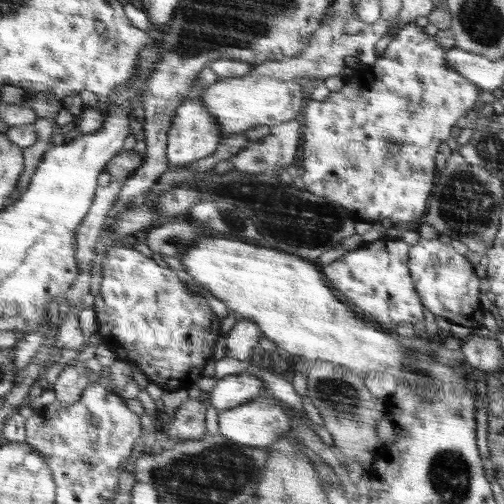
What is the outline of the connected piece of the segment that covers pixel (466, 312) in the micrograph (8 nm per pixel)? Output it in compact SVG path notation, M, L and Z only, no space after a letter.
M420 238L410 248L408 269L422 306L434 316L476 331L482 328L486 310L478 300L481 280L466 255L461 255L453 245L442 243L440 239Z

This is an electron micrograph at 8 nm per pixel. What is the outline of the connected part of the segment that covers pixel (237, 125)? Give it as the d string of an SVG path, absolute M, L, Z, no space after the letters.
M264 75L219 78L200 95L204 107L217 117L221 138L244 132L258 124L273 127L296 119L302 113L304 98L304 86L294 79L282 81L278 77Z

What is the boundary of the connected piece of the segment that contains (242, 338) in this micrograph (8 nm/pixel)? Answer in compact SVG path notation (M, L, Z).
M237 318L234 327L224 336L227 348L226 354L241 361L253 357L252 348L258 346L258 340L263 337L258 323L246 318Z

